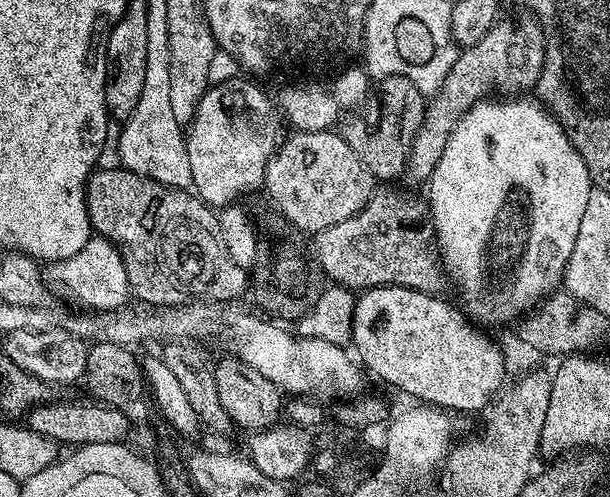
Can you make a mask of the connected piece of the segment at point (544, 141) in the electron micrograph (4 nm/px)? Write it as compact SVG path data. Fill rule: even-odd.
M492 98L481 100L461 118L453 133L450 134L445 150L442 151L438 164L434 166L432 177L426 184L428 187L426 199L432 217L434 243L442 261L443 271L449 281L453 280L456 283L456 288L460 291L461 301L459 300L459 303L468 319L488 330L493 330L492 328L498 327L499 324L508 324L511 320L519 321L521 317L531 312L544 297L552 295L561 287L568 259L574 250L575 240L578 238L579 224L586 211L586 202L589 201L590 192L594 187L582 154L578 154L567 132L550 115L547 108L532 98L504 98L500 100L501 104L495 104L493 100Z

